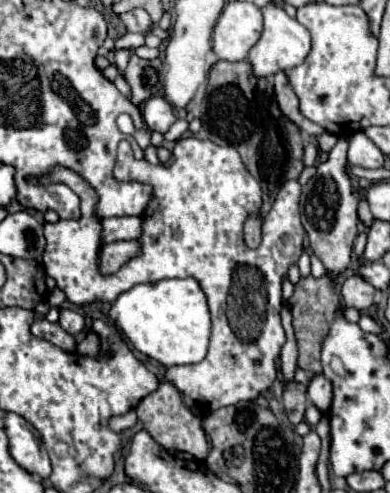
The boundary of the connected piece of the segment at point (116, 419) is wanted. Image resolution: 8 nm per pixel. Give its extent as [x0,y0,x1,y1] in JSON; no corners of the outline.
[109,410,137,432]

